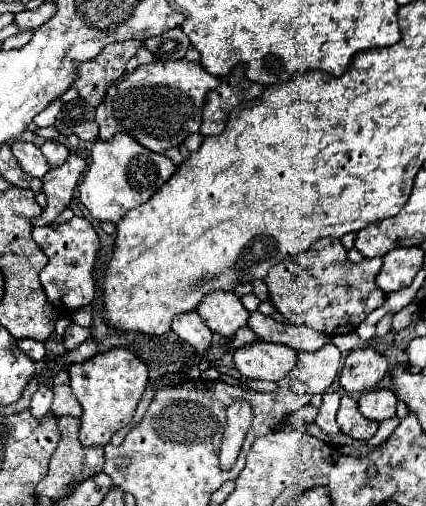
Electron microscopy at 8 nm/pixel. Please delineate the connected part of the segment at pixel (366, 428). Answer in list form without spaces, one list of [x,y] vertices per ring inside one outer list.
[[[342,396],[336,422],[338,422],[340,430],[354,440],[370,440],[378,430],[378,424],[364,418],[358,410],[356,400],[352,400],[348,396]]]

